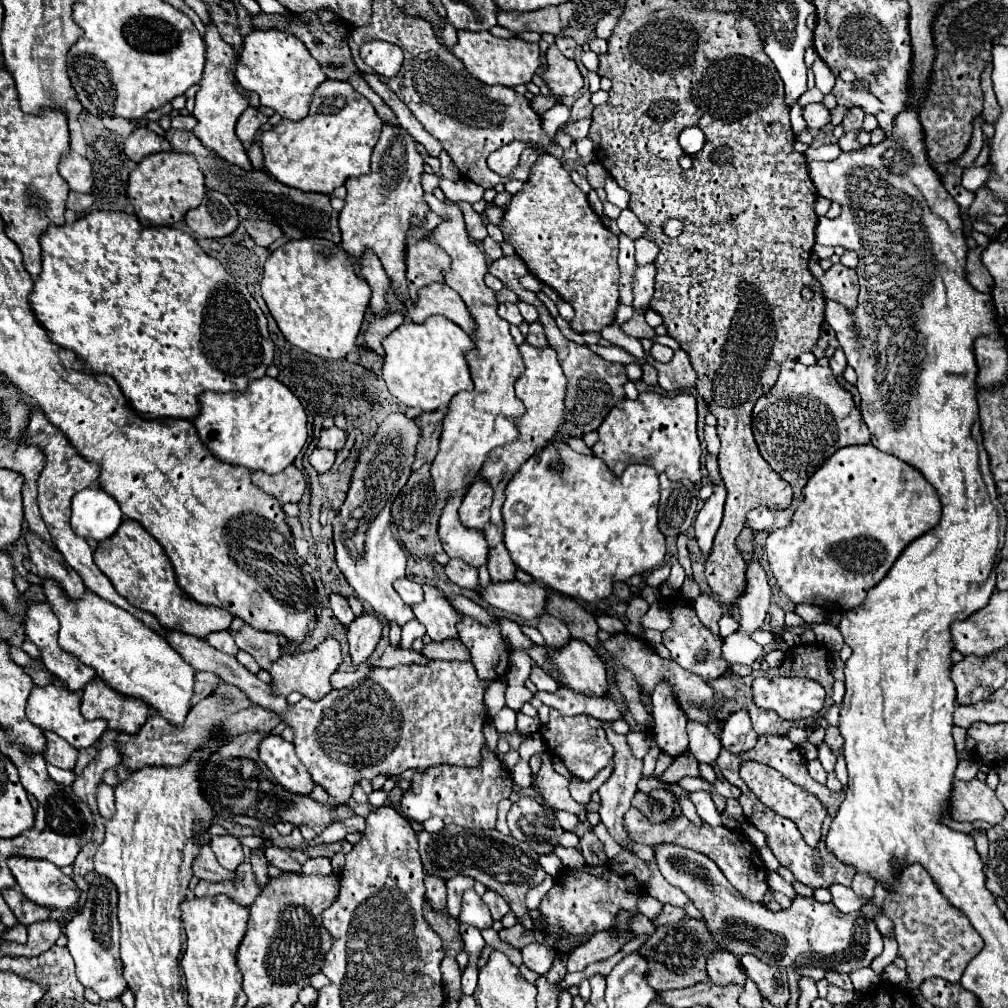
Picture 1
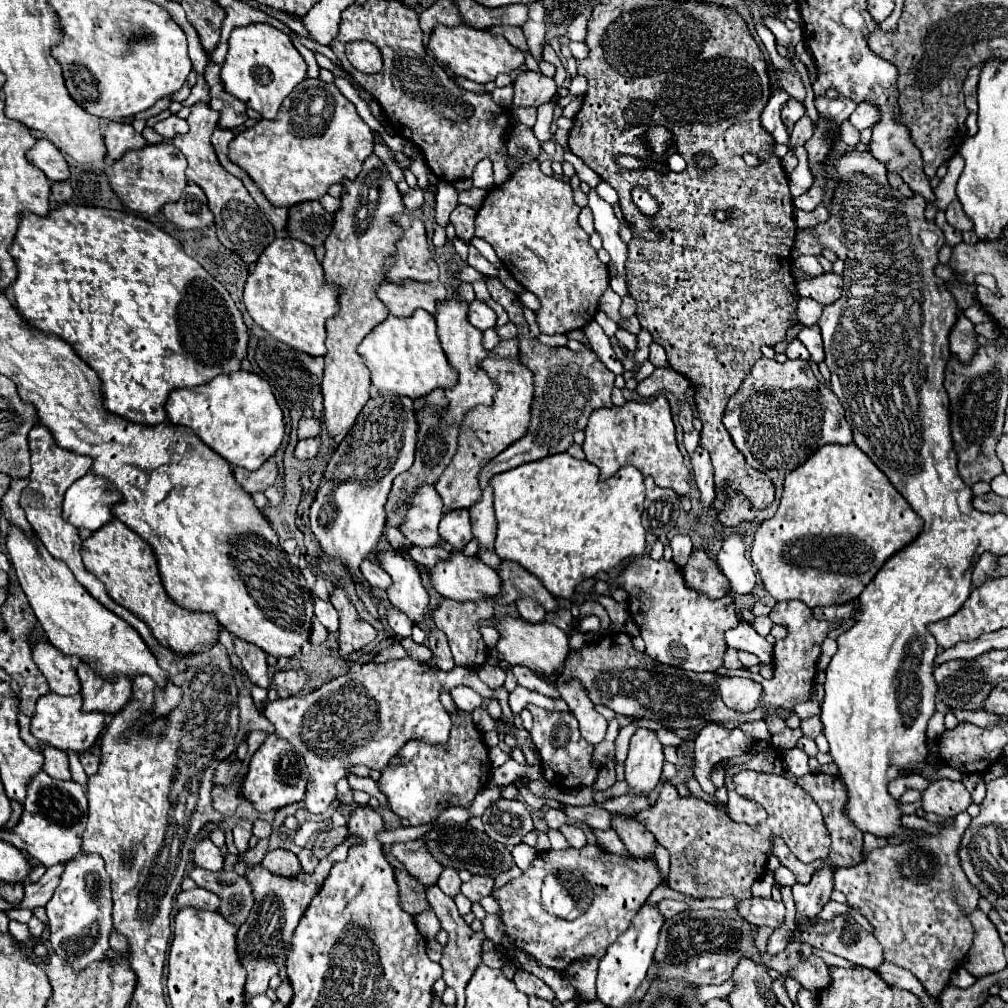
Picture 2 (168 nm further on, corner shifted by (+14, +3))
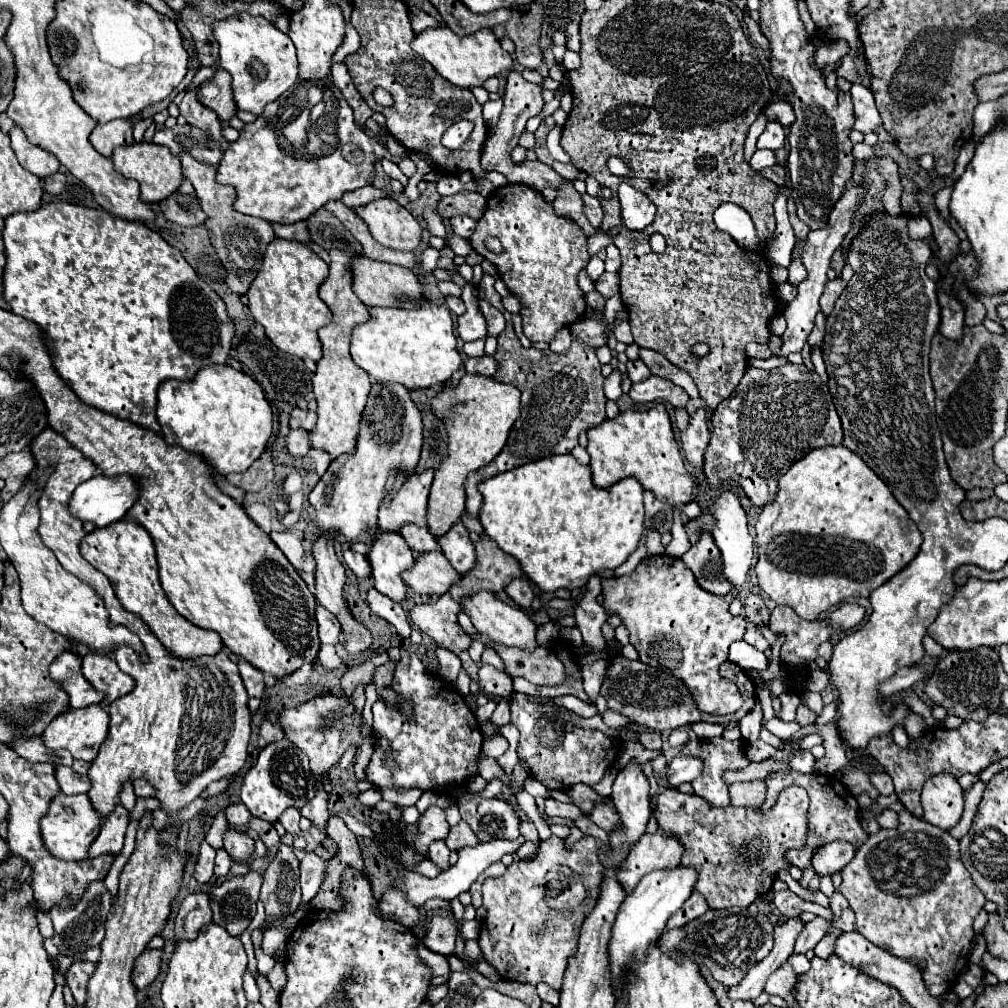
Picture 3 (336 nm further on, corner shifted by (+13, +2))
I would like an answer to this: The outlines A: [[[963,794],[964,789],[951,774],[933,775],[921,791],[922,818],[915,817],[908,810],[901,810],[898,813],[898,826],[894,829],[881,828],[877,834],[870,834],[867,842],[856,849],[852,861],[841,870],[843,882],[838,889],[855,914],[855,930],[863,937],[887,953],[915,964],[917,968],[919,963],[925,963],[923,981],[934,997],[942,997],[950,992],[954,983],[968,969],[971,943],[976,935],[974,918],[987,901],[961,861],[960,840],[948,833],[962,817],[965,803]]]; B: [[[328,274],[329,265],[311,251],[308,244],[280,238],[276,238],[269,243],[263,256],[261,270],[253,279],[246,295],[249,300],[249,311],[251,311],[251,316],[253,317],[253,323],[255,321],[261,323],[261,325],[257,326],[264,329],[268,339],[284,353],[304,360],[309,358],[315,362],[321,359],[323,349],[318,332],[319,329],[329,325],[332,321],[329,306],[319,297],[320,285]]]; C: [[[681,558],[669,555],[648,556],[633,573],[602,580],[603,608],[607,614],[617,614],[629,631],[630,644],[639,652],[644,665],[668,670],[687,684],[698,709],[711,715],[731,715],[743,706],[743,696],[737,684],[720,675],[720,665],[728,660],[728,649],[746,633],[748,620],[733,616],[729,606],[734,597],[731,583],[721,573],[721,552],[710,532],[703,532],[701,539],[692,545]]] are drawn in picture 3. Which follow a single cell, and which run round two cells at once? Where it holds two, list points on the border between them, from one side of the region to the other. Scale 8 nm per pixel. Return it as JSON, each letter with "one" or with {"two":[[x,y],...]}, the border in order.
{"A":{"two":[[922,818],[943,828],[947,832]]},"B":"one","C":{"two":[[680,558],[690,570],[696,582],[705,590],[718,595],[730,592]]}}

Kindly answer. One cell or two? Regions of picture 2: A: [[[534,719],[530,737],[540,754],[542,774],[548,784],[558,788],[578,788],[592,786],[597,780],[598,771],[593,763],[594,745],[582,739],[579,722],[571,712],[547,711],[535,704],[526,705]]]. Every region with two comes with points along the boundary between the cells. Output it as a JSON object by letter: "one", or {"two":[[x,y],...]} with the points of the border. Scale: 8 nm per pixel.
{"A":"one"}

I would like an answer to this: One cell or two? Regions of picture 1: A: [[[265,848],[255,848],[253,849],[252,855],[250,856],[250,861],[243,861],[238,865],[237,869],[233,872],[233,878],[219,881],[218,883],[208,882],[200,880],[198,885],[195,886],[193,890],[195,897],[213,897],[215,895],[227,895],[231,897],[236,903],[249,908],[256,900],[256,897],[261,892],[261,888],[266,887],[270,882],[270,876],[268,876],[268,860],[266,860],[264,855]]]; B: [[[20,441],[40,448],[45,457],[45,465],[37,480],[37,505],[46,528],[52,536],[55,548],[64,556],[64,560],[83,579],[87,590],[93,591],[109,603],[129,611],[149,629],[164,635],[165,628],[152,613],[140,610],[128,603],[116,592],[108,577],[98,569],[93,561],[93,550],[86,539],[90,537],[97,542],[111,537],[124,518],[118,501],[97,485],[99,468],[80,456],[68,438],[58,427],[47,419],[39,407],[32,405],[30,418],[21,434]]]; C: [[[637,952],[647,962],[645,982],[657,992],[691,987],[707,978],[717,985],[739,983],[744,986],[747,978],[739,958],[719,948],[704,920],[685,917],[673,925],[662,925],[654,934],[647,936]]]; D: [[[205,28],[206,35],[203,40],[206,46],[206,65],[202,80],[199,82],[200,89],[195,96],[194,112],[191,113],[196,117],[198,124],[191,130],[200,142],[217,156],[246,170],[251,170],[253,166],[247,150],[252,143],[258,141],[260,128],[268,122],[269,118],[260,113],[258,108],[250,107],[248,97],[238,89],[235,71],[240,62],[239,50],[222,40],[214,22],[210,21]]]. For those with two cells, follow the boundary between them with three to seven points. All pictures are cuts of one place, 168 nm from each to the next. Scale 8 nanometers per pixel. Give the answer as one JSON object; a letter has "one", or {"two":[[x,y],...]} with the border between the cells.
{"A":{"two":[[249,861],[255,883],[260,888]]},"B":{"two":[[95,483],[79,490],[70,500],[70,527],[85,539]]},"C":{"two":[[718,948],[714,947],[705,957],[704,969],[709,977]]},"D":{"two":[[249,106],[239,115],[234,128],[235,135],[246,150]]}}

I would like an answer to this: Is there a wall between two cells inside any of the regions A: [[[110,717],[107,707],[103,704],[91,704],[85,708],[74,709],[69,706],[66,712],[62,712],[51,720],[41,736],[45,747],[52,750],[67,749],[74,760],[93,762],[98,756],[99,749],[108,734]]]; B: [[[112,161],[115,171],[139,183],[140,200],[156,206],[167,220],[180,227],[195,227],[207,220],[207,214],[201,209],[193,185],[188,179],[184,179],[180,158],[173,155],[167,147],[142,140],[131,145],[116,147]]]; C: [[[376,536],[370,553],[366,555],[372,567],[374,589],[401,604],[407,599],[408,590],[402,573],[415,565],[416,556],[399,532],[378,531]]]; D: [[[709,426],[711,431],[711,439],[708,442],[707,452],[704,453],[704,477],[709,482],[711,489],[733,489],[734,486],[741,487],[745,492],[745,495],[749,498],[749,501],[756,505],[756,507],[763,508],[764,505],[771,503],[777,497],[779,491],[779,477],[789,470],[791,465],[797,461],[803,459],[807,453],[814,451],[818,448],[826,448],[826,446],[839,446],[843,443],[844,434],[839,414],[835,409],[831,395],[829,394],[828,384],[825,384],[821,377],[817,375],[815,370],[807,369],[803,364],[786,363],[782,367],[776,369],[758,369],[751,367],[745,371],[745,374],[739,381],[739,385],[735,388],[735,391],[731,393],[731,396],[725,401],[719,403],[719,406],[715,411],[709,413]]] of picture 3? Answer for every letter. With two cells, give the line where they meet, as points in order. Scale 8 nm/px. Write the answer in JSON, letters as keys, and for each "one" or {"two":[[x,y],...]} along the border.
{"A":"one","B":{"two":[[184,179],[169,196],[156,206]]},"C":"one","D":"one"}

